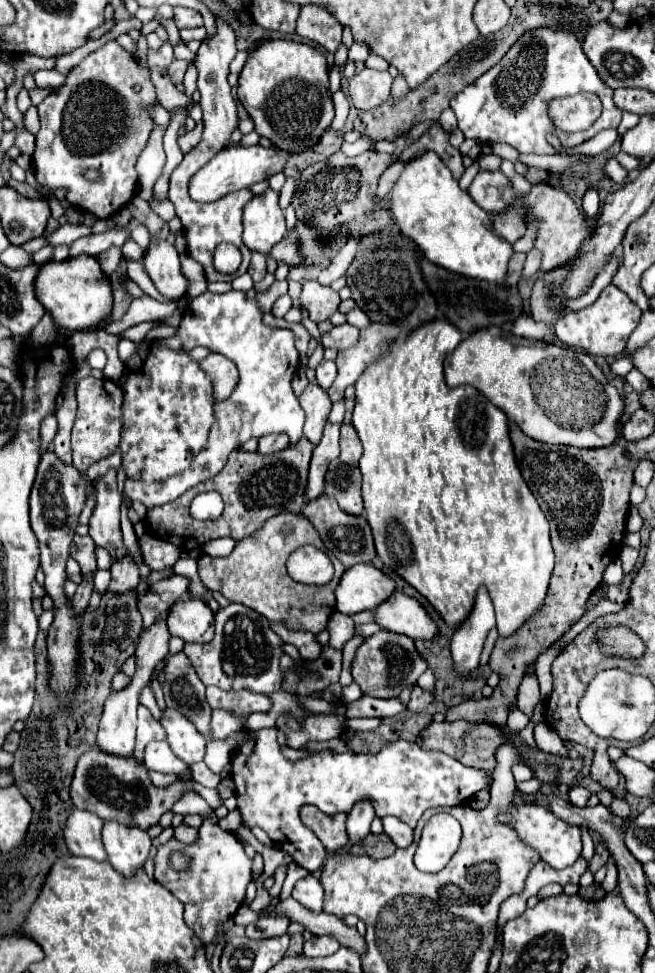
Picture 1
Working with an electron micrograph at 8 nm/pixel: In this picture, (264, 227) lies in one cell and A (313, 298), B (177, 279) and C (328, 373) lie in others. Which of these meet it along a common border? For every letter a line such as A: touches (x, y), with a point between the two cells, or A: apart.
A: apart
B: apart
C: apart

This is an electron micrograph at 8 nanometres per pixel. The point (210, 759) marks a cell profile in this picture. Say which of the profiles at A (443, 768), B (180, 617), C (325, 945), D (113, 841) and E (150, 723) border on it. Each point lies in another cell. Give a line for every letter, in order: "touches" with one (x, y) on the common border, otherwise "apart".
A: touches (224, 740)
B: apart
C: apart
D: apart
E: apart

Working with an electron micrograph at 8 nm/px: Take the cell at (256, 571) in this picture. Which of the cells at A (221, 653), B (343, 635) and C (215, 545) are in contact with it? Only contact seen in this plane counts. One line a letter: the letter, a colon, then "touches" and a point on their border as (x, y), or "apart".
A: touches (251, 608)
B: touches (329, 618)
C: touches (220, 557)

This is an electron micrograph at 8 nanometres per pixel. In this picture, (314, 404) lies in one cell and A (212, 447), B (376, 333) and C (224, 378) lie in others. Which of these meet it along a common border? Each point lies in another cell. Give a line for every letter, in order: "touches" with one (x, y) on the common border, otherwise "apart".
A: touches (304, 413)
B: touches (328, 397)
C: apart

